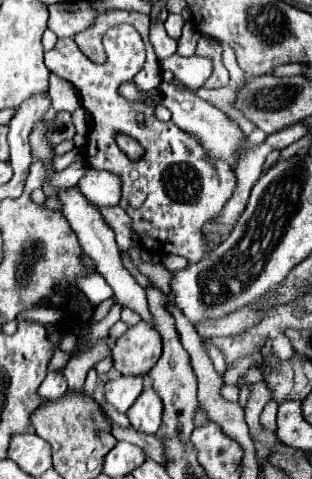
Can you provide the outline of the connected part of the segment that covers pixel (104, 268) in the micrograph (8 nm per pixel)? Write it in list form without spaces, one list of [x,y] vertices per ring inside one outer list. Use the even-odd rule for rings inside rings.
[[[69,187],[69,189],[61,189],[57,195],[55,195],[61,203],[61,213],[65,215],[65,219],[69,221],[69,225],[73,227],[73,231],[77,233],[77,239],[81,243],[81,249],[91,257],[95,259],[97,263],[97,273],[103,275],[103,279],[109,283],[109,287],[113,289],[113,295],[115,299],[125,305],[125,307],[131,307],[133,311],[137,311],[147,323],[151,323],[151,315],[147,311],[147,299],[145,299],[145,289],[131,277],[131,273],[121,265],[121,255],[119,255],[119,249],[117,249],[117,243],[115,243],[115,233],[113,229],[107,225],[107,221],[103,219],[103,215],[99,213],[99,209],[79,191],[79,187]]]

